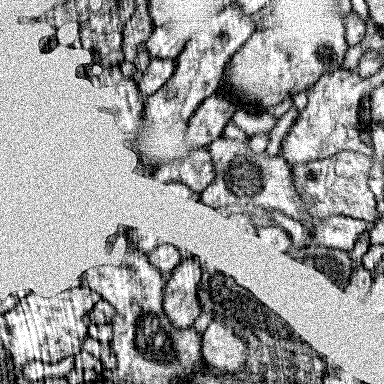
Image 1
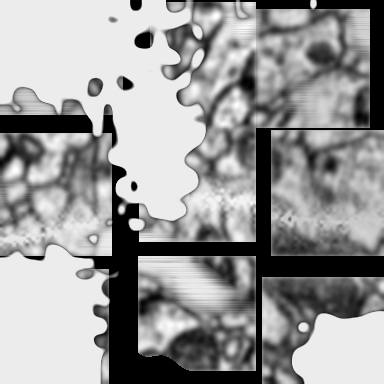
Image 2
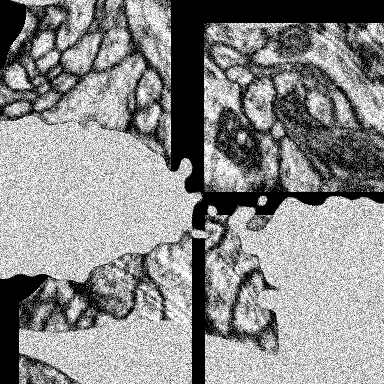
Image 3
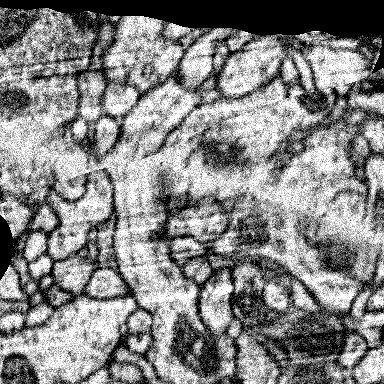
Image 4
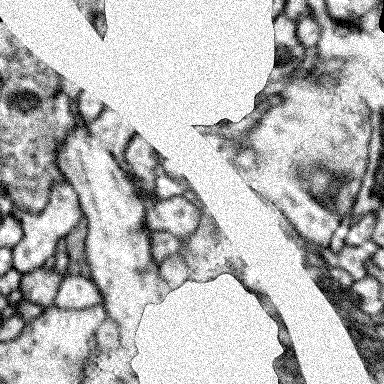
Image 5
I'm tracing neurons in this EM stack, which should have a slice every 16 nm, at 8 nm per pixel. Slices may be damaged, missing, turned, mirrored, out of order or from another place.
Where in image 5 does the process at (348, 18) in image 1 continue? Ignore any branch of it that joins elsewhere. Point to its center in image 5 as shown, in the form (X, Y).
(310, 32)

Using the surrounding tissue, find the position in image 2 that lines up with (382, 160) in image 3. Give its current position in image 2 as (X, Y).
(356, 300)

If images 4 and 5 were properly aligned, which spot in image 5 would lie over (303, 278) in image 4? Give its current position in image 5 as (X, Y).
(287, 212)

